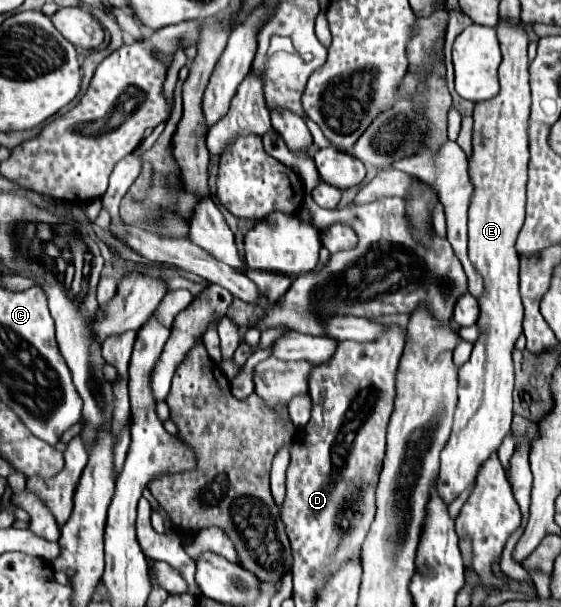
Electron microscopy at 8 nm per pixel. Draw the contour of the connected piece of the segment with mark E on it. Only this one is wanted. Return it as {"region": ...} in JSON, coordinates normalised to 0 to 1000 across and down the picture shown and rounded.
{"region":[[[893,31],[886,38],[889,77],[897,87],[897,100],[889,110],[889,137],[893,150],[886,160],[872,166],[857,166],[847,173],[843,186],[843,252],[836,259],[836,292],[843,298],[843,331],[836,334],[836,427],[847,446],[861,456],[861,486],[854,496],[854,555],[843,565],[843,582],[836,595],[818,608],[818,661],[811,674],[811,694],[804,707],[804,720],[786,743],[786,779],[779,789],[783,815],[804,829],[822,809],[829,809],[850,786],[861,759],[882,746],[900,717],[907,717],[911,690],[914,690],[914,595],[911,582],[918,562],[932,549],[932,499],[925,489],[925,423],[918,414],[918,394],[936,361],[936,305],[941,297],[943,239],[939,239],[939,206],[943,206],[943,97],[939,97],[939,51],[932,38],[911,38]]]}

